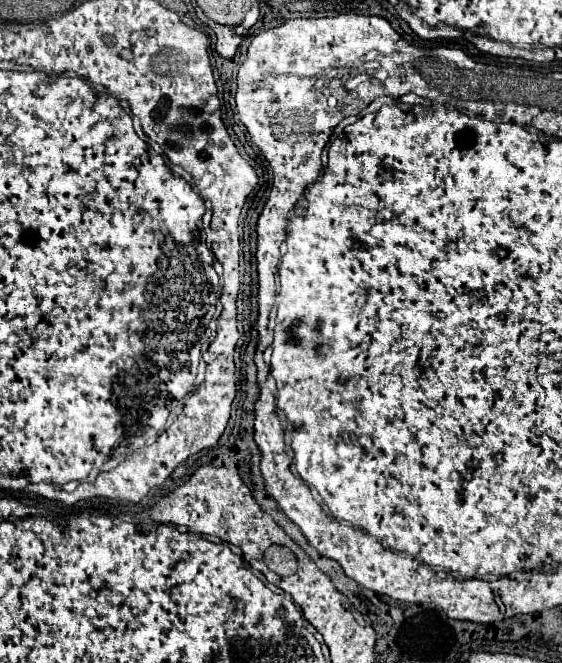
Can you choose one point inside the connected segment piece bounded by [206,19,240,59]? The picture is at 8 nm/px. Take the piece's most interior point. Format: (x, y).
(227, 40)

